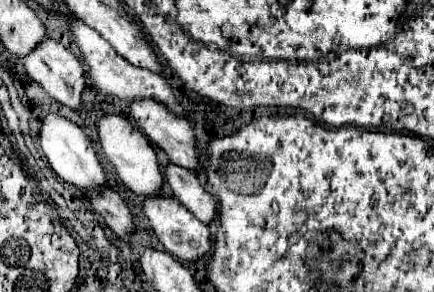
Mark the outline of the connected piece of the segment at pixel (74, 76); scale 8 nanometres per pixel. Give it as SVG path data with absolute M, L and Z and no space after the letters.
M45 37L31 53L27 53L23 57L23 65L27 69L27 75L39 83L53 99L57 99L59 103L79 109L81 105L81 91L85 87L85 71L79 63L79 59L67 49L63 47L59 41L53 41L51 37Z

